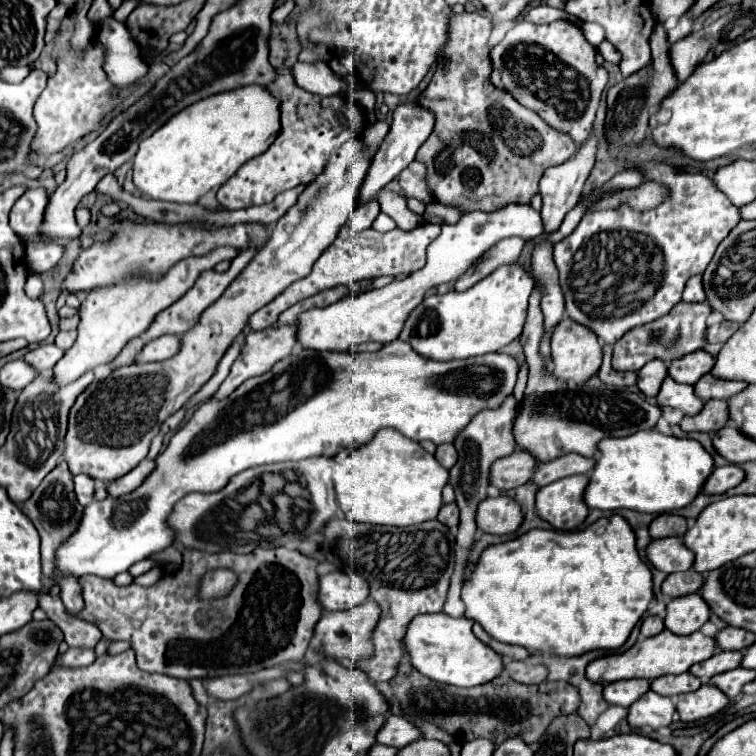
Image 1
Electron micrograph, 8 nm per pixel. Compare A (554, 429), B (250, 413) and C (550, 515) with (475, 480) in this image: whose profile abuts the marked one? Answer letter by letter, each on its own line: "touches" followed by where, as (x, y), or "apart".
A: touches (512, 430)
B: touches (478, 413)
C: apart

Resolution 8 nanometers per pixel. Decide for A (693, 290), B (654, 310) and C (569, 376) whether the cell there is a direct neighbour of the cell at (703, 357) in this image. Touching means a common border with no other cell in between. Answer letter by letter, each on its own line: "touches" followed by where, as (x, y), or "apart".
A: apart
B: apart
C: apart

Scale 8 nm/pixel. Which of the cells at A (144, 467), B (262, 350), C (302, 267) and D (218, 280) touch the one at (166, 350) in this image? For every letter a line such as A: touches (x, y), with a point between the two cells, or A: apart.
A: apart
B: apart
C: touches (164, 359)
D: touches (154, 339)

